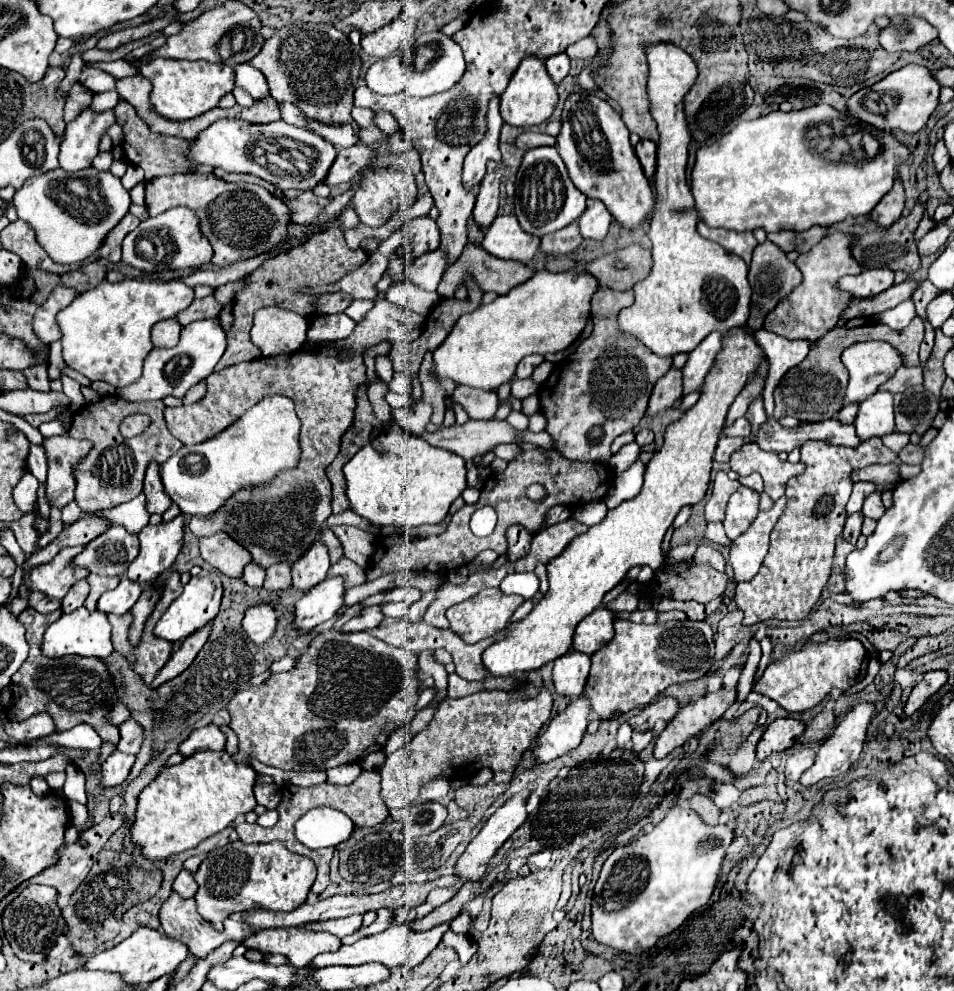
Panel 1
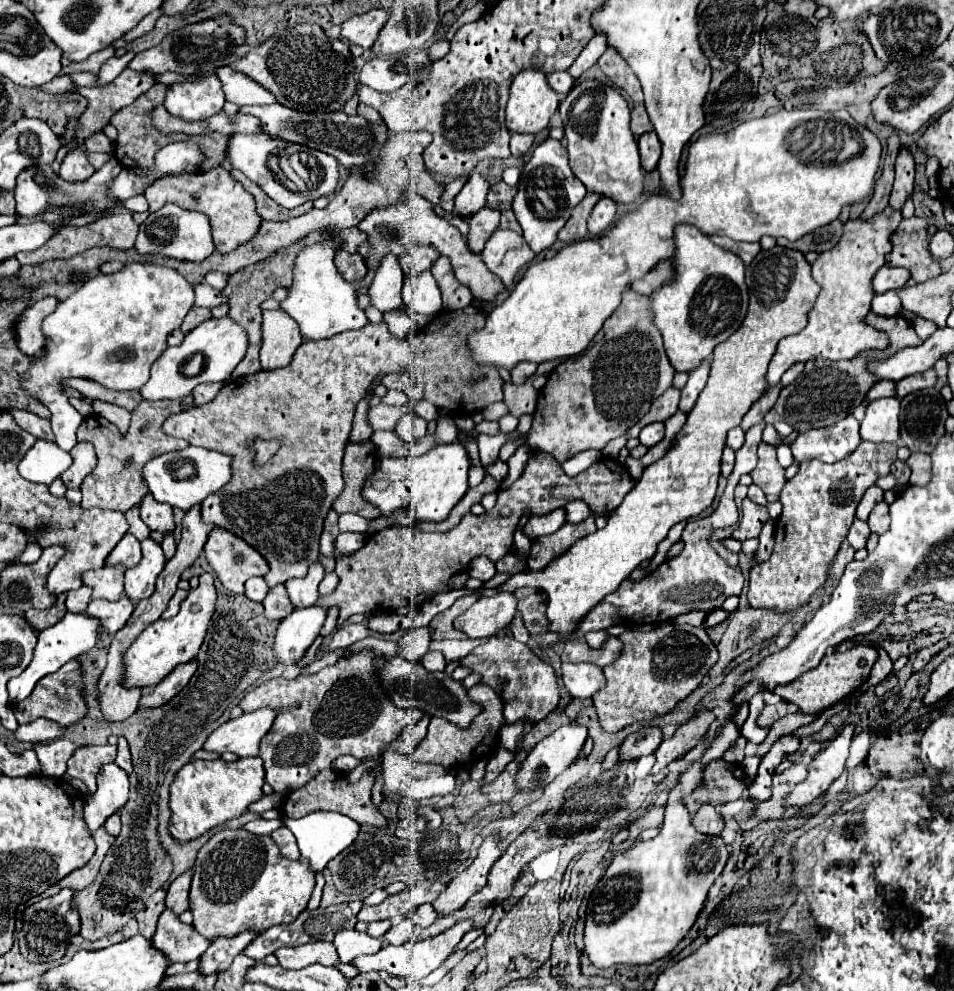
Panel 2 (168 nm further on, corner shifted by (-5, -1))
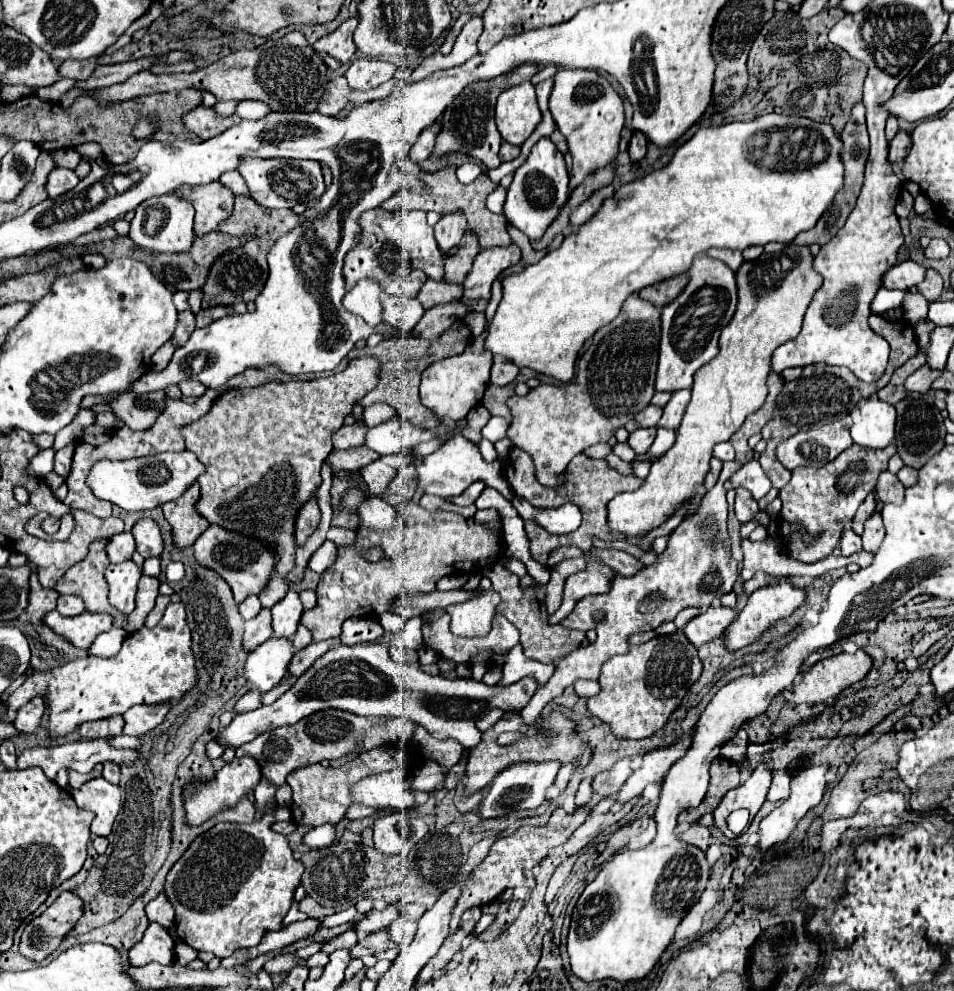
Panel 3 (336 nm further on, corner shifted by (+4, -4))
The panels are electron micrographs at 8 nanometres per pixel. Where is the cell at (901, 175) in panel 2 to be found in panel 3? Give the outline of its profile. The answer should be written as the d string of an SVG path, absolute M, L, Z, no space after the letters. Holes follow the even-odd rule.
M898 132L890 142L890 162L902 162L908 156L912 138L908 132Z

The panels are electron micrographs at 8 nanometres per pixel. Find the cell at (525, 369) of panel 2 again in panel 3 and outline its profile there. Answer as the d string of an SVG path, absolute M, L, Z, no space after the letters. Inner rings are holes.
M494 356L492 372L490 372L490 384L494 386L506 386L510 384L518 374L518 366L504 356Z

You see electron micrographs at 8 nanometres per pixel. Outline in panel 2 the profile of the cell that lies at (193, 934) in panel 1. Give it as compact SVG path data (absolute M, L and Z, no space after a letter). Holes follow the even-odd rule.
M165 909L157 923L157 933L153 935L153 945L165 951L171 963L187 963L199 959L213 939L203 937L193 925L187 925L179 919L173 909Z

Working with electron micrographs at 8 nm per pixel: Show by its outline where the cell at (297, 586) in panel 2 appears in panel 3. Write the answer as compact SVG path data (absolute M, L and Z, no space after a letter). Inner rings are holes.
M290 590L282 602L272 608L272 636L292 638L302 616L302 602L296 590Z

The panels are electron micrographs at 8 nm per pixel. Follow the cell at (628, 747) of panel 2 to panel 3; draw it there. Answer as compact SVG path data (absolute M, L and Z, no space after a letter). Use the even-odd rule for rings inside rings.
M620 760L612 770L598 774L592 780L592 794L594 798L608 798L614 796L622 784L626 782L626 778L632 774L632 762L630 760Z

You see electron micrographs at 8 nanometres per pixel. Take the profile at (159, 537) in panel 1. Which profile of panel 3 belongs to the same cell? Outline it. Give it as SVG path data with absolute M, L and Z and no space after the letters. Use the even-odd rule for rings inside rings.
M126 560L122 564L110 564L104 572L110 590L108 602L126 616L134 610L134 596L136 596L136 586L140 576L142 570L132 560Z

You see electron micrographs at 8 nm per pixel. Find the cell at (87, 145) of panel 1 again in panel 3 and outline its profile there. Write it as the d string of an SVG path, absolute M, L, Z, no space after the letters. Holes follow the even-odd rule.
M54 168L54 170L48 174L48 182L46 182L48 198L56 198L56 196L72 190L78 182L80 182L80 180L78 180L78 176L74 174L74 170Z

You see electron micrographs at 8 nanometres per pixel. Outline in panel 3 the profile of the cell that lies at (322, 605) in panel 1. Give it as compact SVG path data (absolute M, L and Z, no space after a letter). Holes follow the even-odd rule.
M270 638L256 652L248 654L244 664L244 678L258 692L272 690L286 674L288 660L292 660L292 642Z

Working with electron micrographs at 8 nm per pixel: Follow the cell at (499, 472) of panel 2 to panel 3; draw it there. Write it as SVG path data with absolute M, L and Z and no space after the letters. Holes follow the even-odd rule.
M456 434L452 440L448 440L442 448L438 448L434 454L426 456L420 464L418 464L418 488L424 490L424 494L434 494L440 498L448 498L448 496L460 496L472 482L486 482L490 488L498 490L504 498L512 500L514 494L508 488L508 482L504 480L502 474L502 462L492 462L486 464L478 452L478 446L472 444L470 440L466 440L462 434Z

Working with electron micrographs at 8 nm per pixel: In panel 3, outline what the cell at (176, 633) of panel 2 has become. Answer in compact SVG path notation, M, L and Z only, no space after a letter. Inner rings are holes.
M168 604L164 618L160 620L158 626L150 628L140 628L134 634L128 634L120 652L112 658L94 658L94 656L86 656L86 658L76 658L72 662L66 662L62 666L56 666L52 670L34 670L26 682L6 700L6 714L2 716L4 722L14 724L16 720L16 712L30 702L34 696L40 696L48 702L48 728L46 728L46 736L56 740L56 738L64 738L70 732L74 732L74 728L78 728L80 724L88 722L88 720L104 720L110 716L118 716L124 714L128 708L132 708L134 704L178 704L186 692L190 692L198 682L198 670L196 670L196 660L194 660L194 652L192 652L192 636L190 636L190 628L186 624L186 612L184 612L184 604Z

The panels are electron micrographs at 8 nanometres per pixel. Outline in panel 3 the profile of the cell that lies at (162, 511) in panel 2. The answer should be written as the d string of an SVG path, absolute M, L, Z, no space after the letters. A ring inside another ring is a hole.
M144 518L144 520L138 520L132 528L132 536L136 540L136 552L146 560L146 558L160 558L162 554L162 536L160 536L160 528L154 520L150 518Z

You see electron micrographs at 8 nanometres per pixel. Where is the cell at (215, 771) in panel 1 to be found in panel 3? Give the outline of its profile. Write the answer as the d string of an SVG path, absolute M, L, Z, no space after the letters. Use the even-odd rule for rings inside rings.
M244 756L244 758L234 758L232 762L228 762L224 768L220 768L216 772L216 778L208 784L188 784L184 788L184 808L186 808L186 822L192 826L198 826L202 822L206 822L210 816L214 816L220 810L232 808L244 794L248 794L250 788L256 788L256 784L260 782L262 772L258 762L252 756Z

